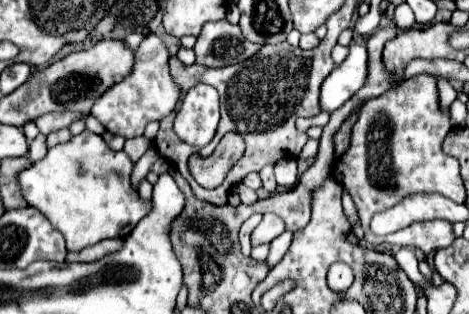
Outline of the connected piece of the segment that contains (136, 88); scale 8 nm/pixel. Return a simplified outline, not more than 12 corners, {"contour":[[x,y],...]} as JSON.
{"contour":[[149,34],[133,74],[91,108],[107,132],[143,134],[173,112],[167,46]]}

